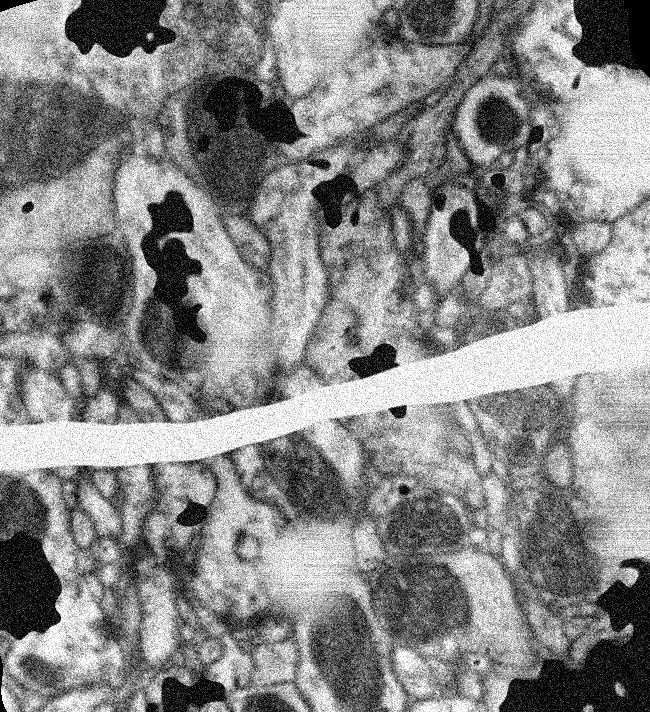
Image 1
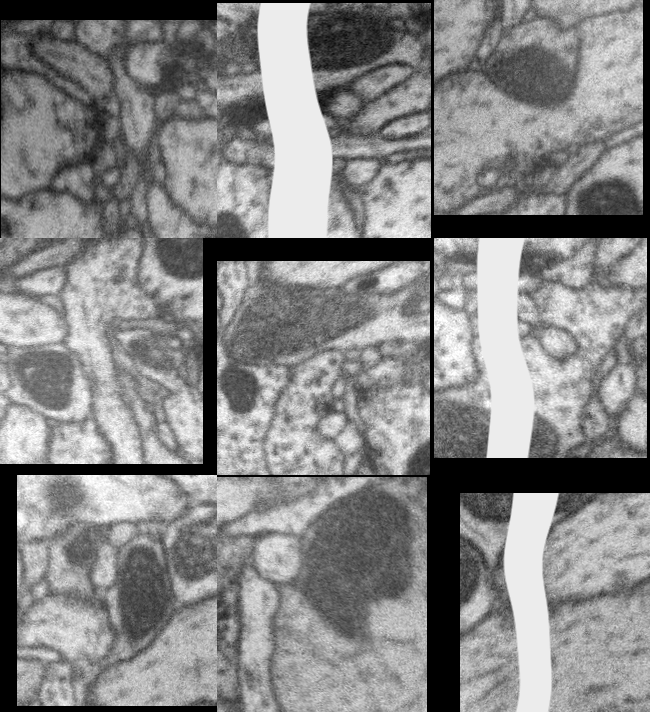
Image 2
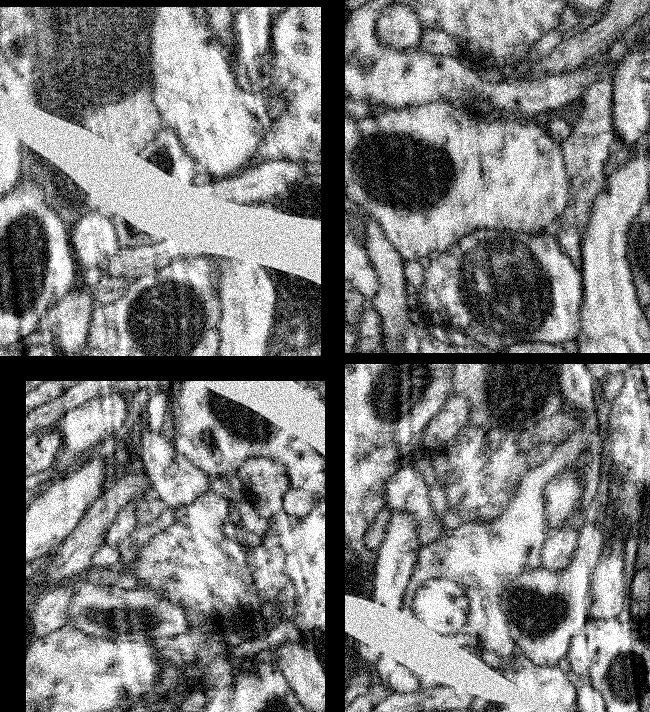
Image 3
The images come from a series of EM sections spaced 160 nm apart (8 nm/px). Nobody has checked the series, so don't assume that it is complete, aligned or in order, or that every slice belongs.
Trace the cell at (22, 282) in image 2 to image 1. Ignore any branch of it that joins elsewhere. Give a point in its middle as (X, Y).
(417, 197)

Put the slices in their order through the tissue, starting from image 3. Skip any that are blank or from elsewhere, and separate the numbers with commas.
3, 1, 2

